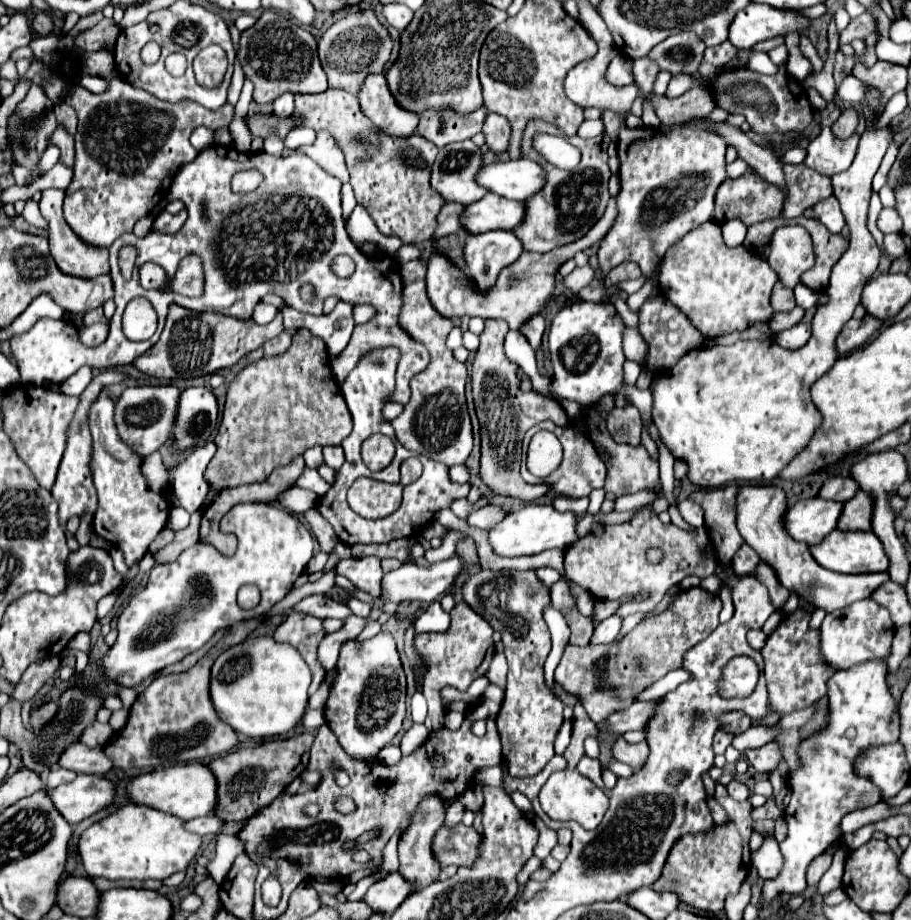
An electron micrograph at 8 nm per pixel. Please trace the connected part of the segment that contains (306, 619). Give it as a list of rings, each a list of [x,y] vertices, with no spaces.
[[[296,611],[290,613],[286,617],[286,621],[282,621],[274,631],[276,641],[290,643],[292,647],[296,647],[300,651],[300,655],[304,657],[304,661],[310,665],[312,675],[314,675],[310,693],[316,693],[326,677],[326,671],[318,659],[318,645],[324,639],[324,635],[326,635],[324,619],[296,613]]]

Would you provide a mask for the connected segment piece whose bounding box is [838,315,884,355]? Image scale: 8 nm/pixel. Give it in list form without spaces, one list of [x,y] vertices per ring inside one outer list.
[[[864,315],[864,319],[850,319],[838,337],[838,353],[844,355],[848,351],[862,347],[874,333],[882,329],[882,325],[882,319],[870,315]]]

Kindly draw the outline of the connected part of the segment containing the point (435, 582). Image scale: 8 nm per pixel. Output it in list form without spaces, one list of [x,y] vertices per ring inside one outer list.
[[[458,555],[444,559],[444,561],[428,563],[428,565],[408,561],[400,569],[384,575],[380,599],[384,603],[390,603],[390,601],[394,601],[394,603],[402,603],[402,601],[428,601],[428,603],[432,603],[432,601],[440,599],[446,591],[450,591],[454,587],[454,583],[460,579],[460,575],[462,575],[462,563],[460,563]]]

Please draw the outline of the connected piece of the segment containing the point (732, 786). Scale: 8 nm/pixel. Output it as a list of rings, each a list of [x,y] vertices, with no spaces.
[[[732,779],[726,787],[728,787],[730,797],[734,797],[736,801],[746,801],[750,797],[750,787],[740,779]]]

